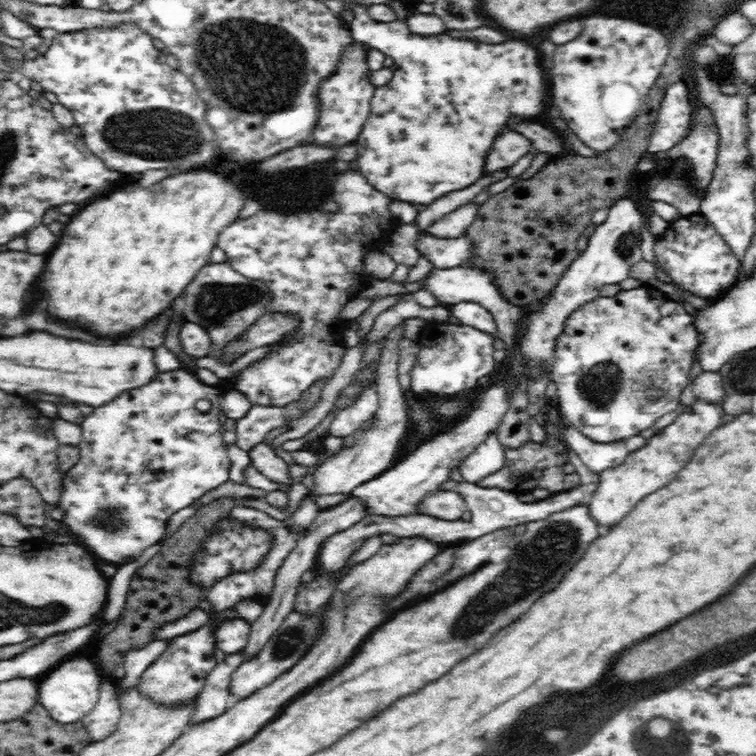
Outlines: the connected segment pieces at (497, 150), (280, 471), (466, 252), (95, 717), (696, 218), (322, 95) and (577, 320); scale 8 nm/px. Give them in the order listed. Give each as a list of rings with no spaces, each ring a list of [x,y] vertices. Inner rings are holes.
[[[514,130],[500,132],[500,136],[496,136],[492,142],[488,157],[484,158],[484,174],[508,169],[523,156],[533,152],[532,143],[524,135]]]
[[[264,442],[257,444],[248,451],[251,463],[254,468],[267,476],[270,480],[284,484],[284,486],[293,486],[294,483],[289,478],[289,465],[280,456],[274,453],[269,444]]]
[[[422,231],[418,234],[416,249],[437,268],[465,266],[474,255],[472,242],[466,234],[458,238],[436,238]]]
[[[105,679],[100,685],[99,699],[97,700],[96,706],[80,719],[89,734],[89,738],[93,742],[108,738],[117,729],[117,724],[121,717],[121,708],[119,705],[119,694],[116,688],[117,684],[108,683],[108,679]]]
[[[701,213],[686,215],[670,222],[665,232],[654,242],[653,249],[657,261],[673,282],[709,301],[710,298],[717,299],[723,295],[739,279],[740,260],[713,224]]]
[[[354,41],[343,52],[342,63],[319,88],[319,118],[314,128],[314,140],[322,146],[342,146],[354,142],[367,123],[371,111],[371,98],[376,87],[368,80],[370,69],[366,64],[367,44]]]
[[[653,286],[622,289],[611,297],[596,297],[568,320],[568,332],[556,349],[551,379],[557,387],[560,416],[594,442],[616,442],[650,428],[660,416],[678,406],[692,368],[692,352],[699,346],[693,316],[680,303]]]

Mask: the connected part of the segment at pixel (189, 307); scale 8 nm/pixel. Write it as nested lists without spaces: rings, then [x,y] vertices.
[[[227,262],[206,264],[192,280],[192,284],[184,289],[184,314],[186,320],[200,325],[212,341],[210,356],[220,356],[220,348],[224,344],[232,344],[242,338],[251,324],[271,312],[272,291],[261,280],[250,280],[236,272]]]

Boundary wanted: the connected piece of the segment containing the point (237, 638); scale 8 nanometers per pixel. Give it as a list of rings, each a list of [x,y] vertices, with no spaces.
[[[242,617],[227,619],[226,622],[219,624],[219,630],[216,631],[217,648],[226,655],[243,651],[248,644],[250,632],[251,623],[246,619],[242,619]]]

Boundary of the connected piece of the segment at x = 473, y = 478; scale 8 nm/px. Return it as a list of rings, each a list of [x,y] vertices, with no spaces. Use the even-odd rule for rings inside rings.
[[[497,428],[486,435],[486,438],[476,445],[474,452],[460,463],[459,471],[465,481],[477,484],[488,474],[505,467],[502,443],[498,440]]]

